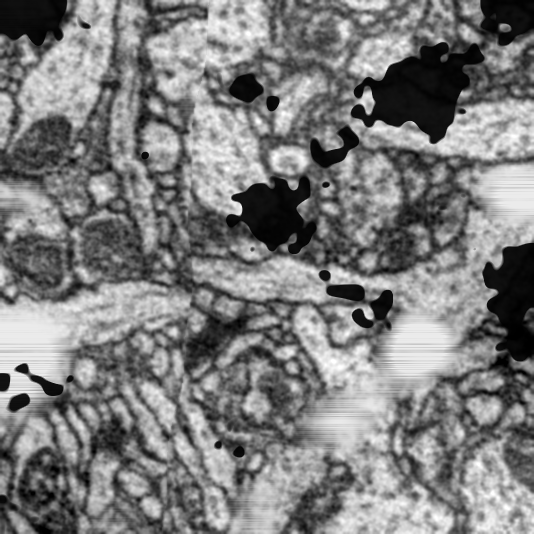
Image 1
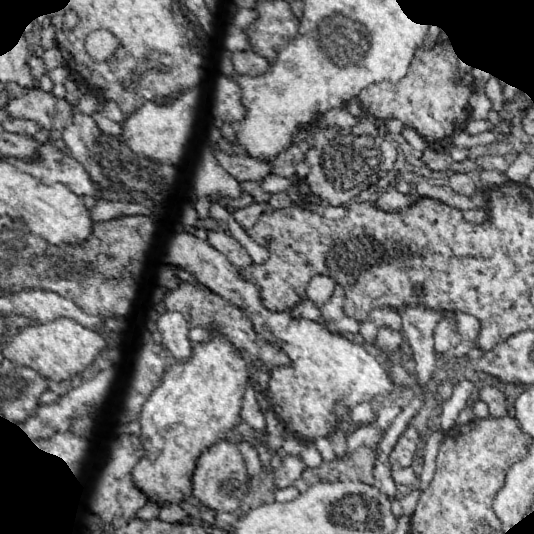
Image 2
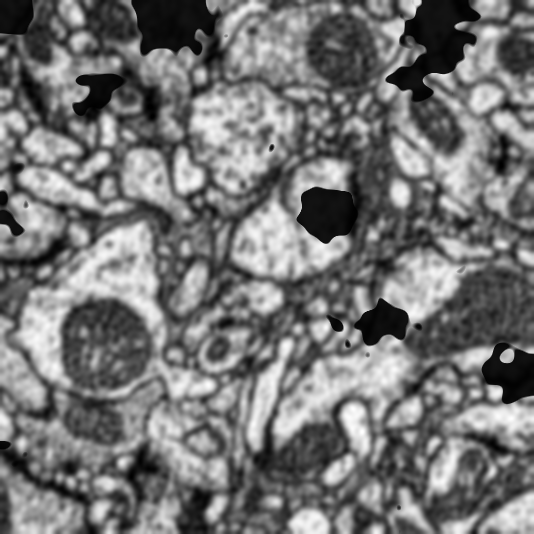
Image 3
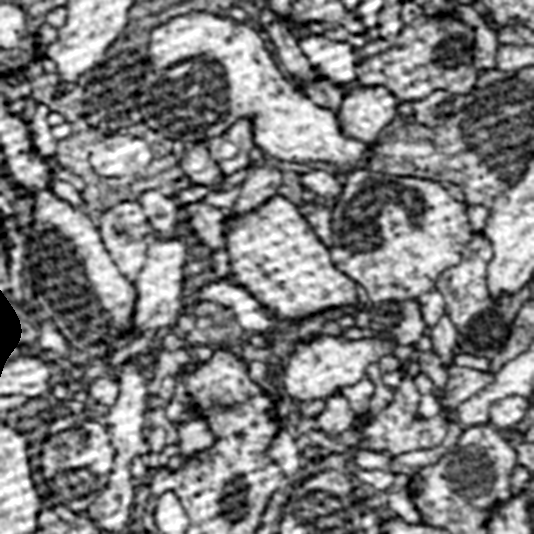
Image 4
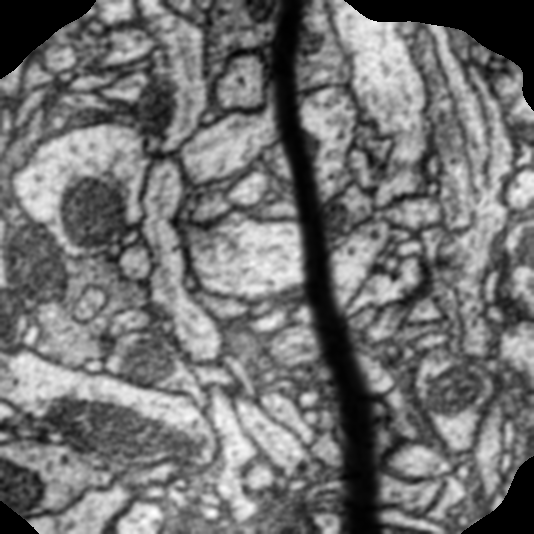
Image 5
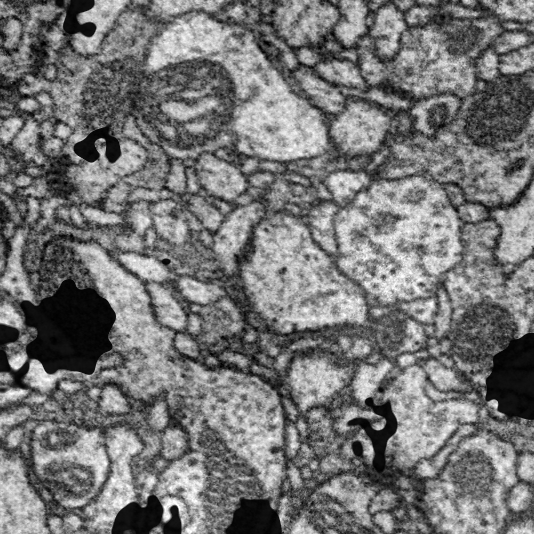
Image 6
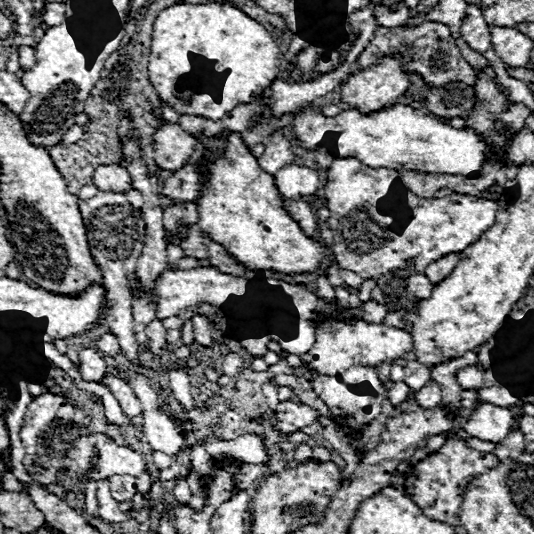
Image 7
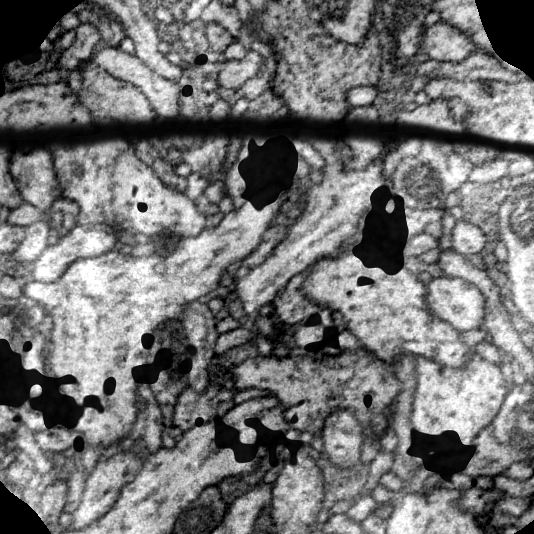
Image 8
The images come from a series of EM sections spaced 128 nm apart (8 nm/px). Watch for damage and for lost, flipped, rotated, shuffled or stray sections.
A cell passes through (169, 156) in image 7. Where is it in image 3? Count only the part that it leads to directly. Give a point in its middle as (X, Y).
(183, 302)

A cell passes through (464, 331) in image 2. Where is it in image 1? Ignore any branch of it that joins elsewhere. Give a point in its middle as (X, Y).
(86, 410)

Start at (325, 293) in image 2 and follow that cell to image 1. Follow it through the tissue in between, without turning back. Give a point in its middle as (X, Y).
(205, 297)

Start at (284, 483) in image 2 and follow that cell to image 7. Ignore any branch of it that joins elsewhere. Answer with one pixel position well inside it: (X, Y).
(107, 178)

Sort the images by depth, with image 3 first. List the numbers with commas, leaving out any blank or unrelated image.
3, 6, 4, 5, 7, 1, 8, 2

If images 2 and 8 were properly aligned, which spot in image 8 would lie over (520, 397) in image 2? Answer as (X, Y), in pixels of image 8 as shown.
(442, 52)

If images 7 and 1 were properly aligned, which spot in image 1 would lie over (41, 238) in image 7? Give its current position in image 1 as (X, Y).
(39, 256)

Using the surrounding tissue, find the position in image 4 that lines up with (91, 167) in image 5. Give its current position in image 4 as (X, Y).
(223, 58)

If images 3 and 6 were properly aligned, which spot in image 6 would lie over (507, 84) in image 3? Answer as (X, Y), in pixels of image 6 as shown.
(456, 502)

